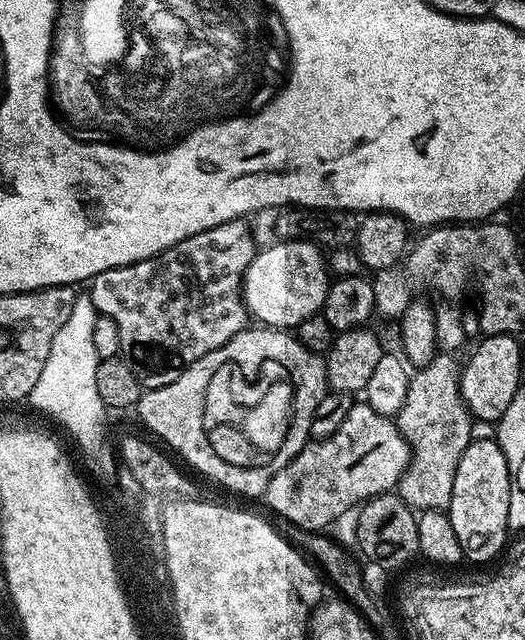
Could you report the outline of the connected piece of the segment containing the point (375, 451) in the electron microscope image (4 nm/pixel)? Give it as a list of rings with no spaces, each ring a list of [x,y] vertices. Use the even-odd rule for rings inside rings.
[[[354,403],[331,437],[311,440],[285,467],[272,475],[264,501],[283,521],[299,525],[301,529],[326,531],[350,508],[353,510],[359,503],[391,492],[409,462],[410,445],[402,438],[397,424],[364,403]]]

